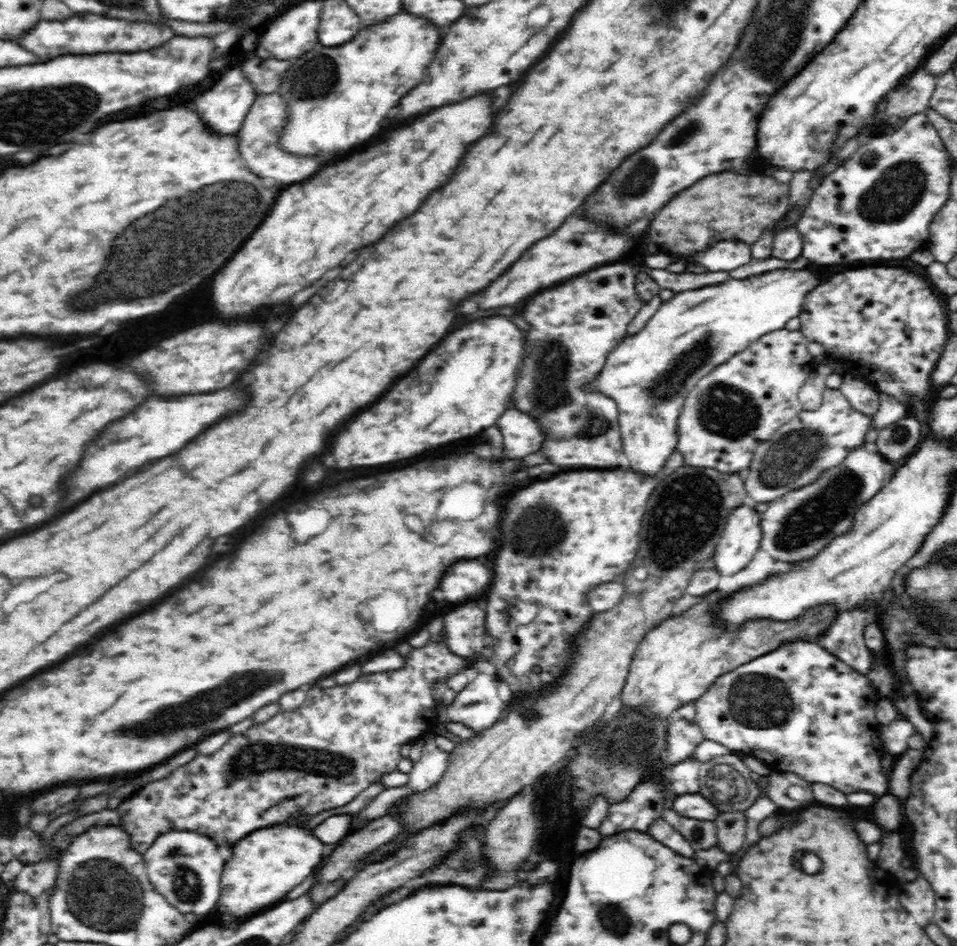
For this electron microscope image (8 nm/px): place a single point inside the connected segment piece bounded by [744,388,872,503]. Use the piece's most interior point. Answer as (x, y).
(814, 441)

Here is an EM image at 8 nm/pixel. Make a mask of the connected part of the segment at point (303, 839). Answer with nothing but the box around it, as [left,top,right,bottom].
[218,822,324,918]

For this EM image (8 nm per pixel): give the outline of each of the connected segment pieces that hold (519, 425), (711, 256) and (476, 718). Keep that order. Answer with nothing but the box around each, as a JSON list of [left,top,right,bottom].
[[496,408,544,458],[692,241,752,271],[436,667,505,733]]

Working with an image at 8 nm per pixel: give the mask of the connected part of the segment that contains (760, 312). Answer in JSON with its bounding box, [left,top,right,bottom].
[581,267,824,477]

